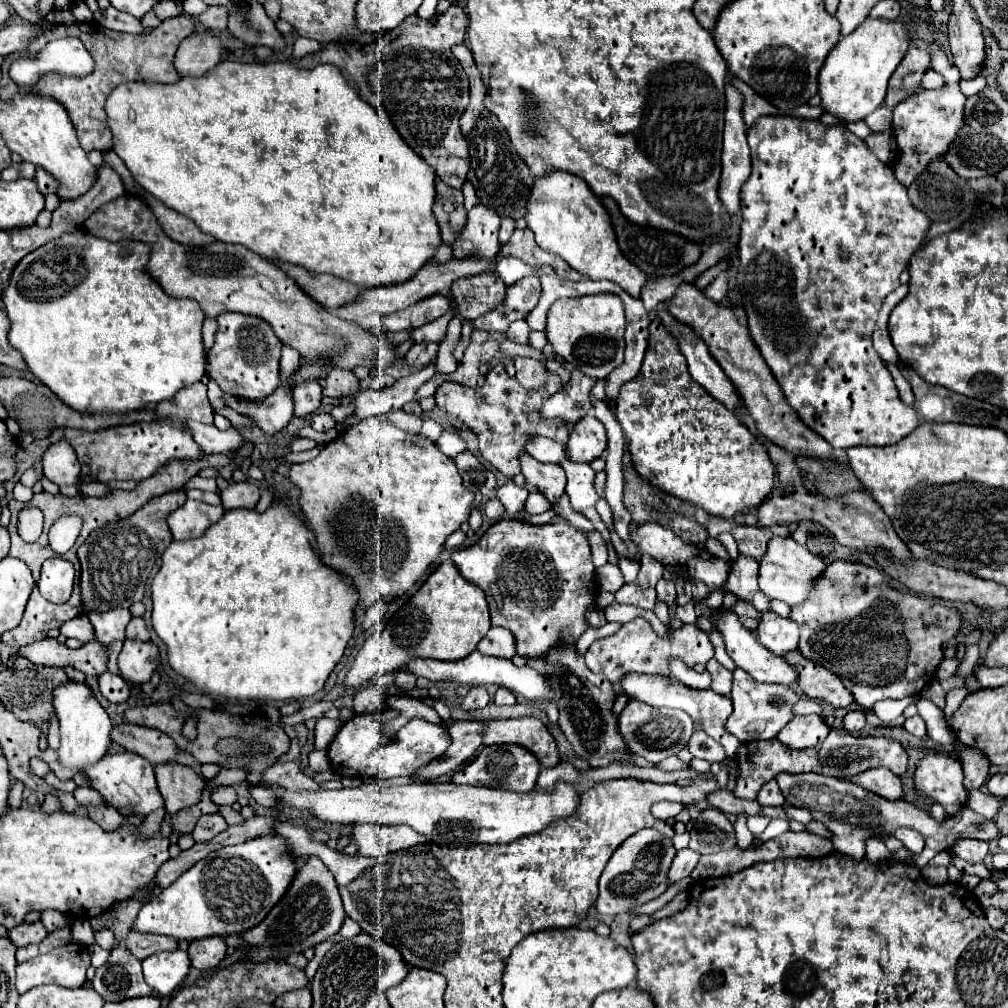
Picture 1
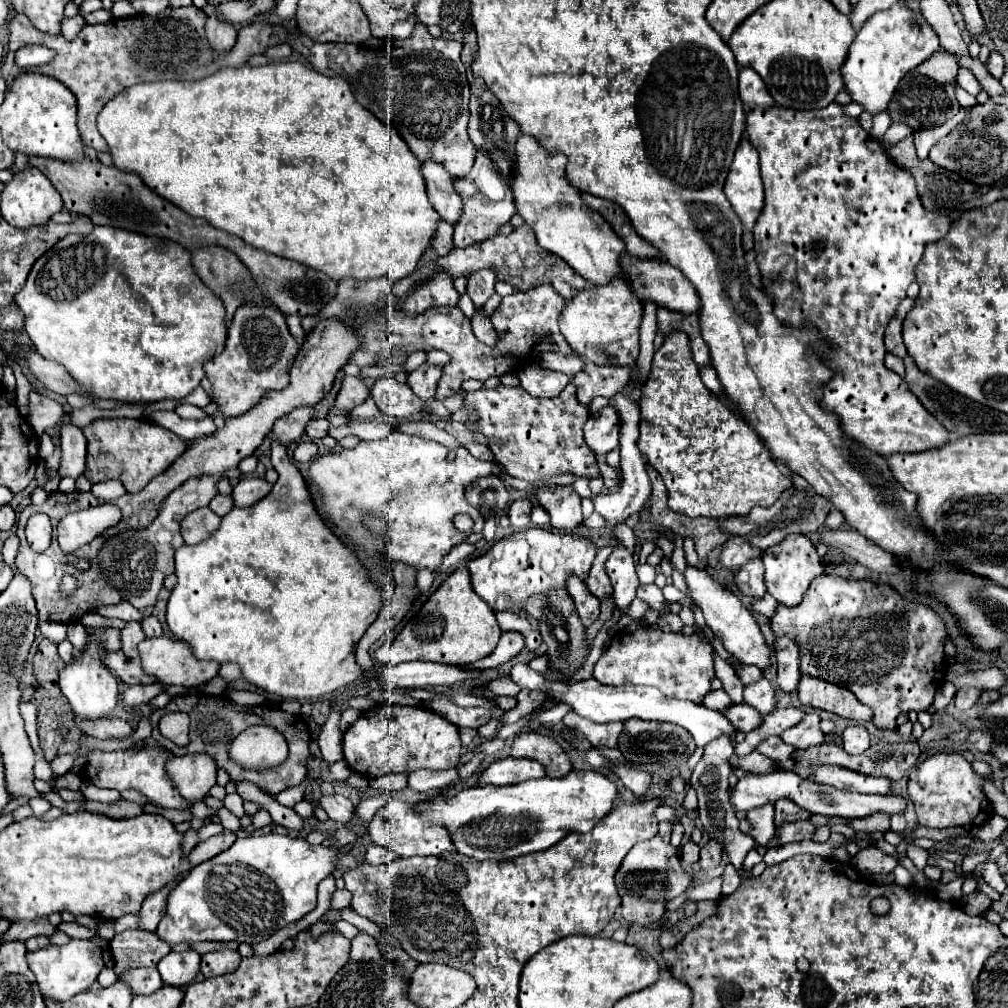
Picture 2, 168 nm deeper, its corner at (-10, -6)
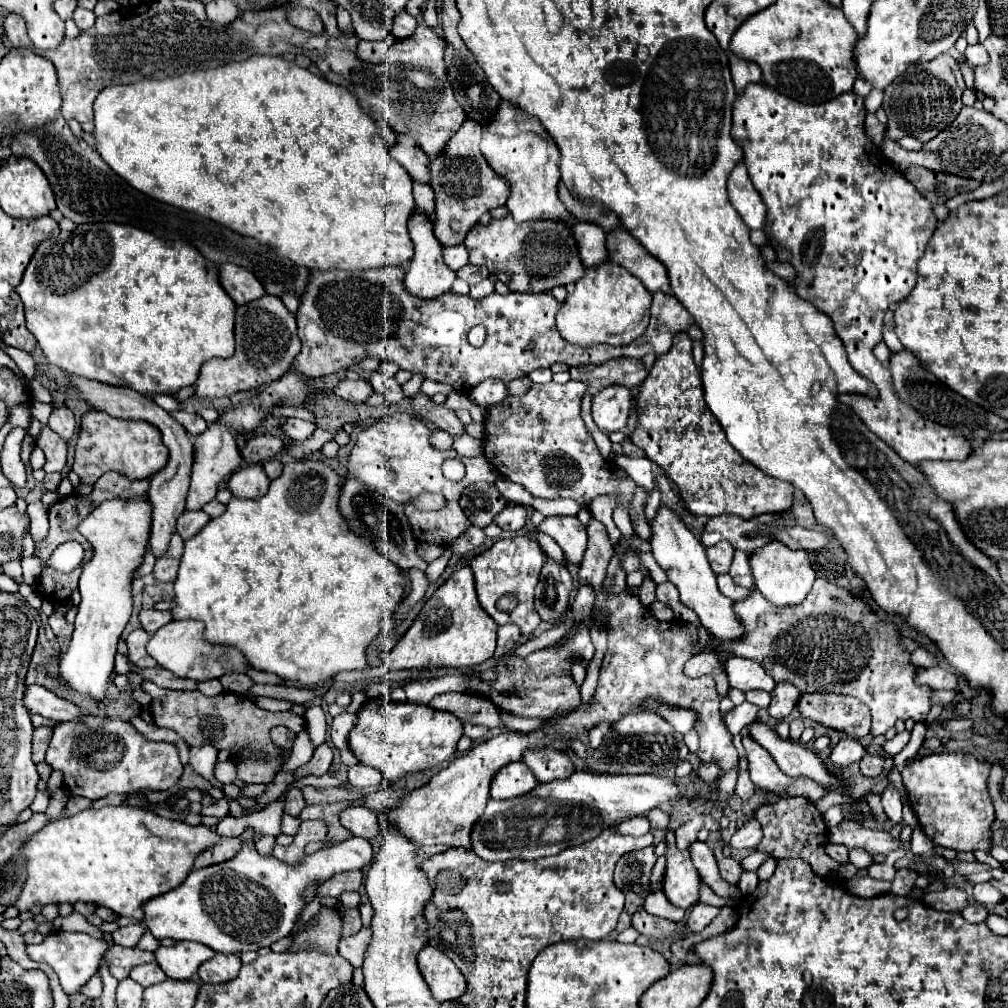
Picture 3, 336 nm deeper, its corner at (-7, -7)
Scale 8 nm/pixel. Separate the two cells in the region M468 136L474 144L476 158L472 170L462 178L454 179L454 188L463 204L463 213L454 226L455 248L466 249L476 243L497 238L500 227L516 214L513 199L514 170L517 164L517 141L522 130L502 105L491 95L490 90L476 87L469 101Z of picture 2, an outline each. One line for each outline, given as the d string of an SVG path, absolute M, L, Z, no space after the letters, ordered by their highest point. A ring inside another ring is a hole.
M476 87L472 91L469 111L467 132L471 143L474 144L475 151L487 154L491 162L494 162L500 178L507 184L507 187L512 189L514 170L517 164L517 141L523 134L520 126L508 116L494 95L491 95L491 91L484 89L484 87L482 89Z
M476 153L472 170L462 178L455 178L454 188L460 194L463 204L463 213L454 226L455 248L466 249L476 243L497 238L497 235L500 234L500 227L508 223L512 215L516 214L513 190L503 182L494 162L491 162L485 153Z

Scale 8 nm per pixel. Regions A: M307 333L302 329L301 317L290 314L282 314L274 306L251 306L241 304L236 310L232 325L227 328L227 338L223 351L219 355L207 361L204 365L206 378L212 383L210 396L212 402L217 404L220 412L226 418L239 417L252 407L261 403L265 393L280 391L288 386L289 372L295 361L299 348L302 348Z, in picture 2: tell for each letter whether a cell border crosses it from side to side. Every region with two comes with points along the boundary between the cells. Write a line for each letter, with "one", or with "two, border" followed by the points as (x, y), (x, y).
A: two, border (287, 316), (286, 324), (298, 348)

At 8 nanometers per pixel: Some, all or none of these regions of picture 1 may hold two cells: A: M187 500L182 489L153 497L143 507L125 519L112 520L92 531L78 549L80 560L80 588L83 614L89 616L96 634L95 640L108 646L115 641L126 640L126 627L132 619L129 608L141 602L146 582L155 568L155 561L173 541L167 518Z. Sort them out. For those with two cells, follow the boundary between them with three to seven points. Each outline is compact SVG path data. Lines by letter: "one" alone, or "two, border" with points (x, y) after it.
A: two, border (128, 609), (124, 607), (109, 608), (106, 611), (92, 611), (89, 615)

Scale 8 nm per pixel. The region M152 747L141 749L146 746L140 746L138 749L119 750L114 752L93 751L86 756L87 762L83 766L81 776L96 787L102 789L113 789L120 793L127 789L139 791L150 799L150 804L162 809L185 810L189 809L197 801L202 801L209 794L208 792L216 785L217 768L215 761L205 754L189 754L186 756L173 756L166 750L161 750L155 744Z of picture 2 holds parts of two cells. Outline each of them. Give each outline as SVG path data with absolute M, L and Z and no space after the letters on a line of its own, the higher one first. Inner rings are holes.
M155 744L152 747L141 749L146 746L140 746L138 749L119 750L114 752L93 751L86 756L87 762L83 766L81 776L83 780L87 780L96 787L102 789L113 789L120 793L127 789L139 791L142 795L146 795L150 799L150 804L162 809L185 810L189 809L193 804L183 799L174 784L167 778L167 773L163 764L170 759L171 754L166 750L161 750Z
M205 754L171 755L163 767L175 790L192 804L204 800L217 784L215 761Z

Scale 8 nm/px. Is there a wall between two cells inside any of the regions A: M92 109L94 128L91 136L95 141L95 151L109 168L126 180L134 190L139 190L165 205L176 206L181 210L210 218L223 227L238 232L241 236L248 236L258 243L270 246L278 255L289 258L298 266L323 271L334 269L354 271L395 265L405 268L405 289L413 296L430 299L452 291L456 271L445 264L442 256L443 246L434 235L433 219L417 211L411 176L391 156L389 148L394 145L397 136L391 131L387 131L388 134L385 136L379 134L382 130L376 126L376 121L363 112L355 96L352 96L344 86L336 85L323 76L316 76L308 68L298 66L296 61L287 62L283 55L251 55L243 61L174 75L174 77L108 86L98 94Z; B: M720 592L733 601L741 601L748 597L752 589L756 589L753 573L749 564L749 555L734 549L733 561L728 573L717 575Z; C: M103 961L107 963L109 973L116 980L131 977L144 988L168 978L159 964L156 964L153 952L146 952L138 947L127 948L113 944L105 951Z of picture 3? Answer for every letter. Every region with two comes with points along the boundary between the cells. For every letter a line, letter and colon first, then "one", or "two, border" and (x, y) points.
A: two, border (416, 209), (406, 221), (408, 236), (413, 242), (413, 255), (406, 268)
B: two, border (728, 572), (737, 583), (751, 590)
C: two, border (154, 962), (146, 962), (135, 966), (129, 972), (129, 976)

